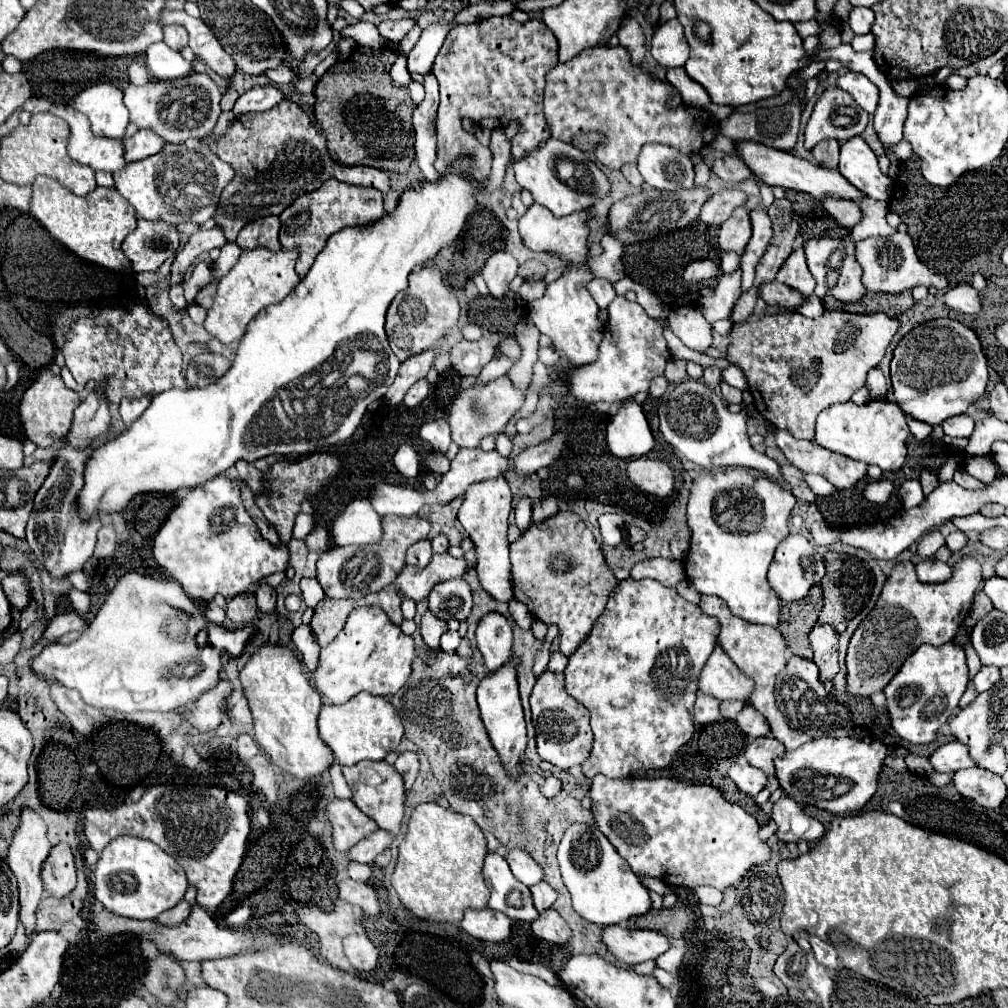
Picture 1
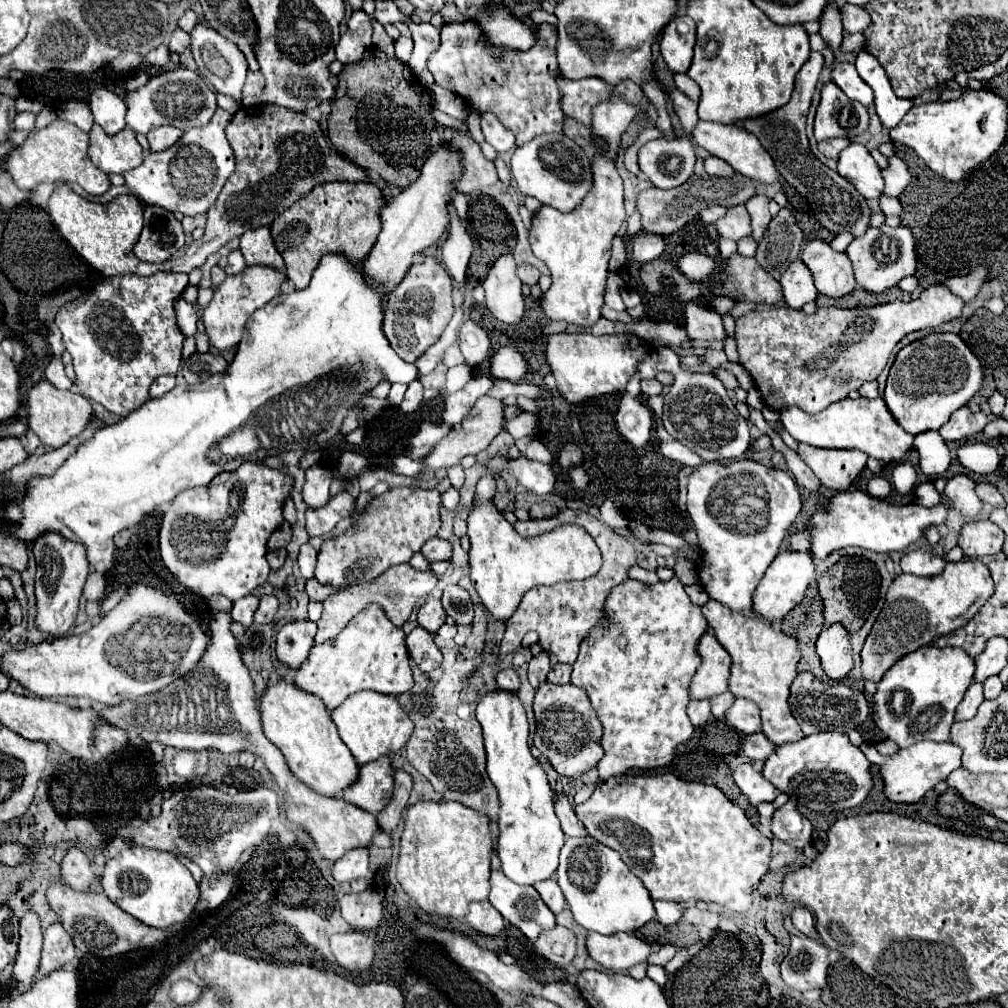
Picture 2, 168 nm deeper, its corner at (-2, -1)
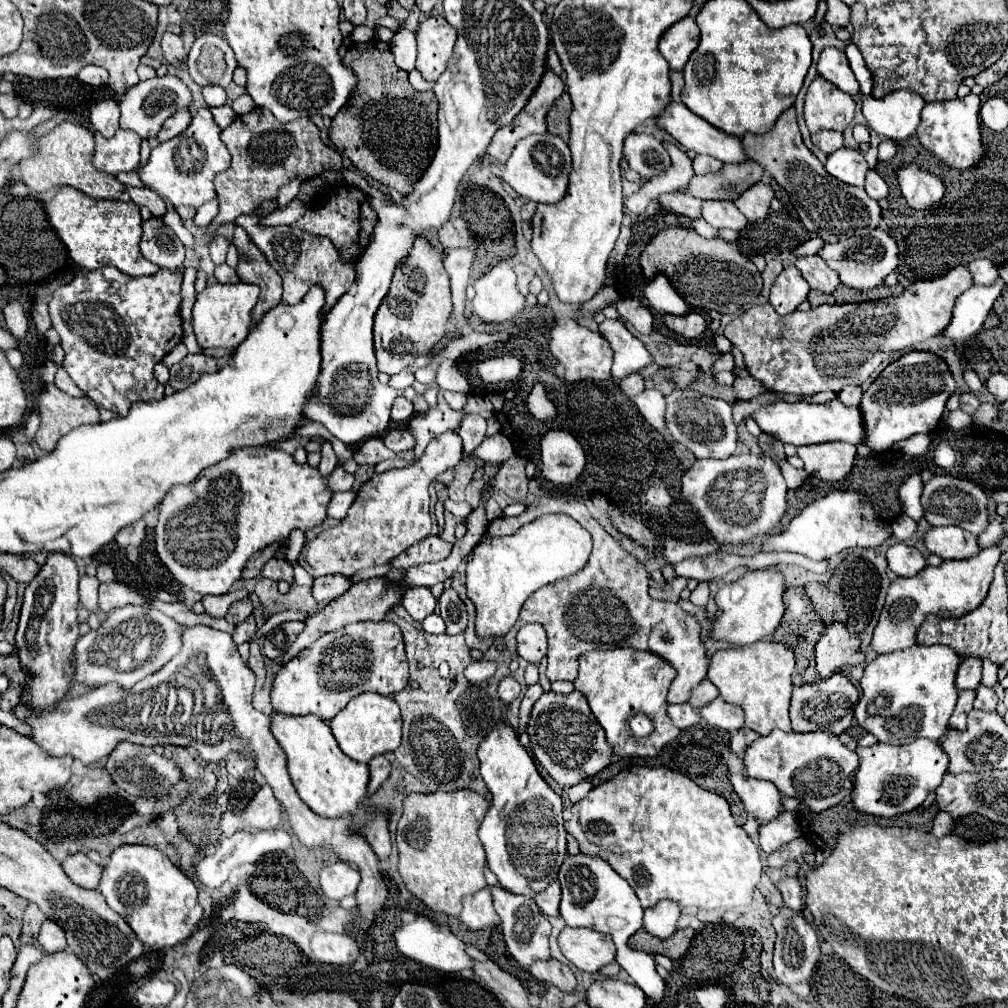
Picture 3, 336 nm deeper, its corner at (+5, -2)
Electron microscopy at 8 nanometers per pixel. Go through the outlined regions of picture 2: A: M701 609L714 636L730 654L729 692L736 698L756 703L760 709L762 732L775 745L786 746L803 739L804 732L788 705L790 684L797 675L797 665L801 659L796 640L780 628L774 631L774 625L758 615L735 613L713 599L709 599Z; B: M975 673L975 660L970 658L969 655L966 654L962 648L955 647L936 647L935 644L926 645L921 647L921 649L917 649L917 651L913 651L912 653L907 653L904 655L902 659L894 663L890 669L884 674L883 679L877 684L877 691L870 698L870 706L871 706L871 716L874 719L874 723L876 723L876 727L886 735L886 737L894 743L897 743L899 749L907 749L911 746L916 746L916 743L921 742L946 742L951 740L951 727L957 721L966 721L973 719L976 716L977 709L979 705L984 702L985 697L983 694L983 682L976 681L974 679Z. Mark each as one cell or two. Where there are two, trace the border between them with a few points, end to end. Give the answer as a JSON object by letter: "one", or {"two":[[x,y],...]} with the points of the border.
{"A":"one","B":{"two":[[974,679],[957,704],[954,711],[955,721]]}}

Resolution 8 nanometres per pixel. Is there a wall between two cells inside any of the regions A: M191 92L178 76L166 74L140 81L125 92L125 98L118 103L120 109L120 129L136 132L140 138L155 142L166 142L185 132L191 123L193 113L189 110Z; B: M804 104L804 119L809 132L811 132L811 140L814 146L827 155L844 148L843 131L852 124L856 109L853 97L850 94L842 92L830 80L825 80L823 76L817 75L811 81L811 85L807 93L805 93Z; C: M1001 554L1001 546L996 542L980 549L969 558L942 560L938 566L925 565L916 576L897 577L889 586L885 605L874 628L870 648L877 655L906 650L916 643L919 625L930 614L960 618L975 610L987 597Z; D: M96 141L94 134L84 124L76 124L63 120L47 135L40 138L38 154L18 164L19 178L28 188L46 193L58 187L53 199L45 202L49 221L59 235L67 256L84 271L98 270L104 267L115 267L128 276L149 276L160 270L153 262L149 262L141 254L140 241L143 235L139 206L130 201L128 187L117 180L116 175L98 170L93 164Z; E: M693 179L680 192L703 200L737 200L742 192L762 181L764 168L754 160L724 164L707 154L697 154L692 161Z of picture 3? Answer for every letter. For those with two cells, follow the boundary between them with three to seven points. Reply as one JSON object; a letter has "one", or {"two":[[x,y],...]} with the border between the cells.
{"A":{"two":[[188,109],[177,109],[162,124],[156,135],[157,141]]},"B":{"two":[[811,133],[822,128],[837,129],[842,133]]},"C":"one","D":{"two":[[59,188],[63,185],[70,185],[91,197],[129,201]]},"E":{"two":[[724,164],[718,171],[713,173],[694,175]]}}

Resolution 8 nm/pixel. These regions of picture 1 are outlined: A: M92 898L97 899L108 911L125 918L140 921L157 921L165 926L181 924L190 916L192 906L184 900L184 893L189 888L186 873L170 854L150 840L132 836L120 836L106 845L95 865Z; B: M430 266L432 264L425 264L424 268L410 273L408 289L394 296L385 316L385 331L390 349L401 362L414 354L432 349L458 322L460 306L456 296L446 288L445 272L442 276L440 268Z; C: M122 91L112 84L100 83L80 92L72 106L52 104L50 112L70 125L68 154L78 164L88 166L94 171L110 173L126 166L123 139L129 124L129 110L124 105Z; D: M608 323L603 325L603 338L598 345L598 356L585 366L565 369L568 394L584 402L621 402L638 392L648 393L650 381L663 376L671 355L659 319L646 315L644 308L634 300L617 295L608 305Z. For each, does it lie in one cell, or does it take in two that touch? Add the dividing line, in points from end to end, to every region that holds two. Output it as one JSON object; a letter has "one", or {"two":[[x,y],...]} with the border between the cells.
{"A":{"two":[[183,899],[171,908],[162,911],[157,920]]},"B":"one","C":{"two":[[71,106],[85,115],[89,121],[90,129],[96,135],[122,139]]},"D":"one"}

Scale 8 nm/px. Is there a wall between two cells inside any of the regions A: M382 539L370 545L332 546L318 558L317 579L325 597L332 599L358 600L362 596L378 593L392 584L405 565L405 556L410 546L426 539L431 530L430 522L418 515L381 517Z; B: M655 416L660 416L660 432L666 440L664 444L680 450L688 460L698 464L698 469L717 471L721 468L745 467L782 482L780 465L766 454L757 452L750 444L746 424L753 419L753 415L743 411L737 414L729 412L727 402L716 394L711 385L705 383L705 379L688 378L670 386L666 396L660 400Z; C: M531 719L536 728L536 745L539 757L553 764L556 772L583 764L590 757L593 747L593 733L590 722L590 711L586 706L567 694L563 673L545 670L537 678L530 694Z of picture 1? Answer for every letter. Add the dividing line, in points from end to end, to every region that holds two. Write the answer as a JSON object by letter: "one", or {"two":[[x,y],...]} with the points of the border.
{"A":"one","B":"one","C":"one"}

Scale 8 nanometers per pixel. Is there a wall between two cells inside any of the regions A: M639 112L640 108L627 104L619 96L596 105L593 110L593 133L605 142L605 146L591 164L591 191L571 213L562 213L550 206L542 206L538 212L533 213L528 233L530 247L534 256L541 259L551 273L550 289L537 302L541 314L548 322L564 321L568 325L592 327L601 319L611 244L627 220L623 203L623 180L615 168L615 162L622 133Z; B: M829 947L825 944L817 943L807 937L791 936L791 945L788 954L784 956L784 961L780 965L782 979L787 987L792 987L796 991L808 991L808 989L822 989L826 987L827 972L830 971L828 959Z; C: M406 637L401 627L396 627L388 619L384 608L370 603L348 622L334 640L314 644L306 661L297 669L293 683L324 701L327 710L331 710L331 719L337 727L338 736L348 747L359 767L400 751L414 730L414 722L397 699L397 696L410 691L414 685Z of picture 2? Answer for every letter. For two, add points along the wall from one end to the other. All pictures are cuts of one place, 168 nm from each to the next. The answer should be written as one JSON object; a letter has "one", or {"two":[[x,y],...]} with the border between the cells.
{"A":"one","B":"one","C":{"two":[[396,696],[376,690],[357,690],[331,710]]}}

